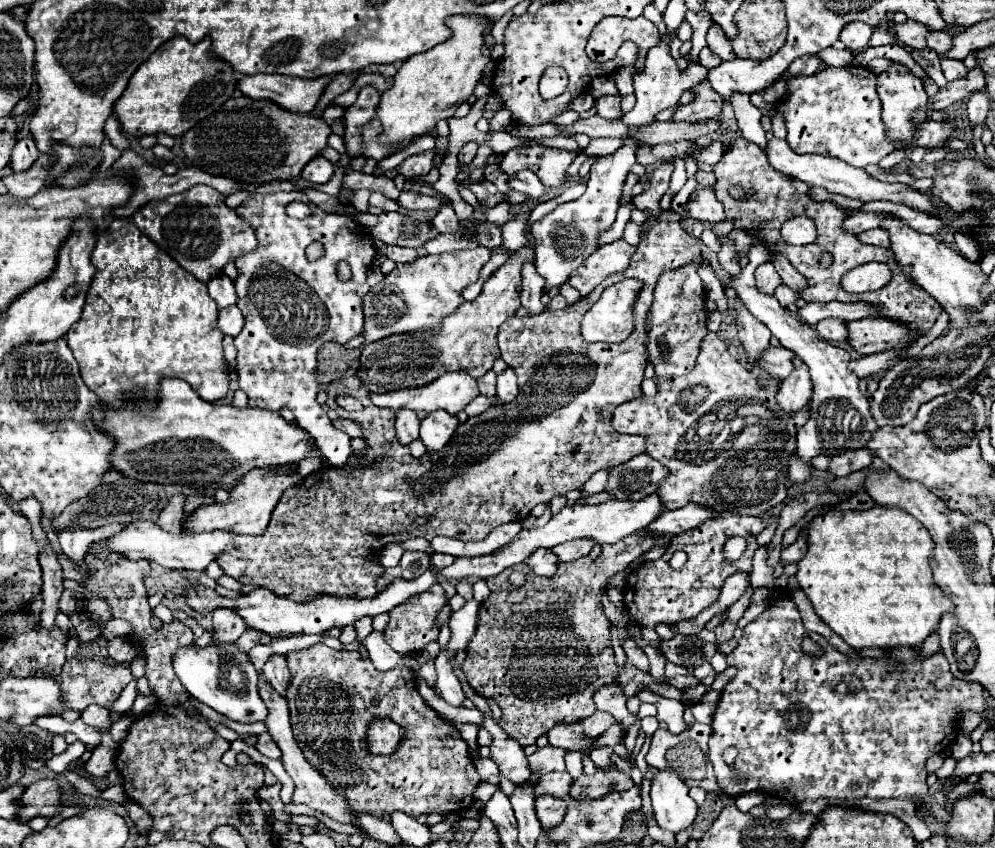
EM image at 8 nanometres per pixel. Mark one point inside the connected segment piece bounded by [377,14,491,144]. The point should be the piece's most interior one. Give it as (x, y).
(428, 86)

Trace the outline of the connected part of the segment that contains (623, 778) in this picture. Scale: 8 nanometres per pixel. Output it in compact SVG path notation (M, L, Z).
M611 764L611 770L597 770L593 776L581 774L579 778L573 780L575 784L571 786L571 798L573 800L599 800L603 796L607 796L609 792L625 792L631 786L635 786L635 782L621 770L617 770L615 764Z

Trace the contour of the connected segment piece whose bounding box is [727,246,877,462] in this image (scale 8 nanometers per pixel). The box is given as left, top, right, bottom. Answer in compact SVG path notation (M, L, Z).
M751 246L749 250L749 264L743 268L743 272L737 278L729 278L727 286L733 288L737 292L737 296L747 304L749 312L761 320L771 334L781 342L783 348L795 352L811 370L811 378L813 378L813 402L811 402L811 418L809 422L799 428L797 432L797 454L803 462L811 460L813 456L819 454L827 454L827 456L837 456L837 454L845 454L849 450L857 450L867 446L867 442L871 440L877 424L869 412L867 400L863 398L863 394L857 388L857 378L851 376L851 372L847 372L849 368L849 352L837 346L827 344L825 340L817 338L817 332L813 328L809 328L807 324L803 324L797 316L793 316L789 310L785 310L775 296L767 296L761 294L755 288L755 278L753 272L759 264L769 260L769 252L763 246Z

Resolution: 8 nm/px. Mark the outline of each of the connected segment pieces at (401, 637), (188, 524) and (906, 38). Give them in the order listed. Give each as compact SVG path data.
M433 584L429 590L409 598L407 602L395 606L391 610L391 620L389 620L389 626L385 628L383 636L385 636L385 642L401 656L407 656L407 654L413 654L413 652L419 652L427 642L431 640L437 640L439 636L439 626L437 626L437 616L441 612L441 608L445 606L445 594L443 594L443 588L439 584Z
M255 468L251 472L247 472L241 482L229 492L229 500L227 502L211 502L211 504L203 504L199 506L191 516L185 518L183 522L183 530L187 532L213 532L213 530L225 530L225 532L233 532L233 534L249 534L249 536L259 536L265 532L267 524L269 524L269 516L275 508L275 504L279 502L281 494L285 492L285 488L295 486L301 480L299 474L287 474L287 476L279 476L271 470L263 470L263 468Z
M909 18L903 24L893 22L893 26L887 26L887 30L893 32L901 44L905 44L913 50L923 50L925 48L925 38L931 32L923 24L919 24L915 20L909 20Z

